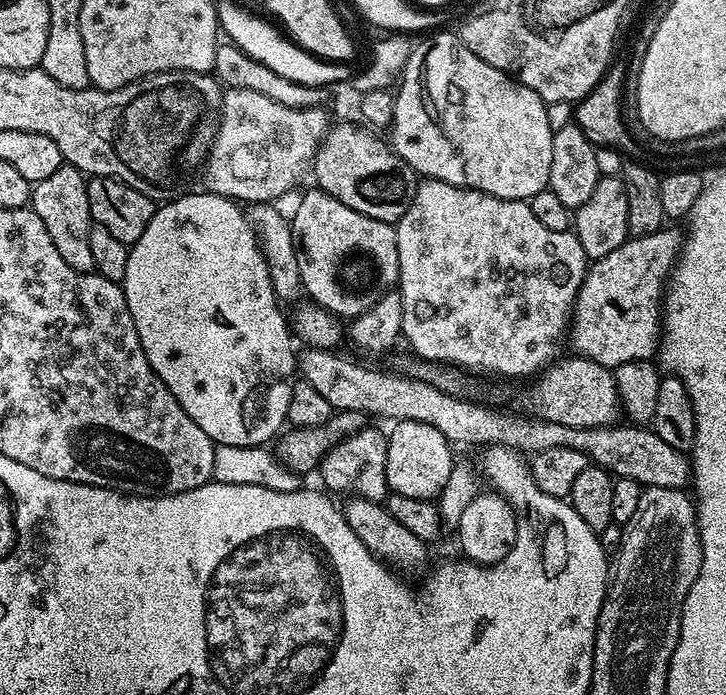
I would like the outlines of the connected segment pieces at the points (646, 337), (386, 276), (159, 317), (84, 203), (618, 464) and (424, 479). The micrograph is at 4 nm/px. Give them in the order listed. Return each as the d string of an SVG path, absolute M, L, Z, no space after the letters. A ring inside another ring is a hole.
M665 226L654 234L631 237L618 250L589 263L570 321L570 340L572 336L581 357L614 370L619 364L657 355L662 344L662 301L682 251L682 232L676 228Z
M319 190L308 192L301 198L296 213L290 216L290 223L300 254L298 266L302 270L304 291L310 297L311 303L322 305L326 311L332 312L335 316L355 318L366 314L387 292L397 287L400 267L398 242L393 225L382 222L378 218L370 218L366 214L358 214L358 210L350 210L350 206L342 206L338 198Z
M192 190L174 200L161 203L150 218L150 226L142 230L142 238L138 238L135 244L129 247L122 287L126 306L134 318L134 326L138 330L138 338L142 342L142 350L150 366L158 374L160 381L172 391L182 410L190 414L190 418L194 418L198 426L202 426L202 430L213 442L217 445L259 448L267 445L269 443L267 440L280 427L285 427L292 386L298 376L298 352L292 349L294 332L285 309L274 294L274 282L270 278L268 263L264 251L260 249L249 213L237 201L230 200L227 196L215 196L213 192L207 190L201 192Z
M64 163L61 168L54 170L54 174L50 174L50 178L35 181L30 207L38 214L38 218L42 218L42 226L46 226L50 242L54 242L58 254L62 254L62 258L66 258L66 262L74 266L76 272L95 273L94 254L90 254L90 230L94 221L90 214L85 173Z
M540 420L540 436L534 442L534 454L554 446L566 446L582 452L595 465L608 469L617 477L620 475L636 480L648 488L679 491L685 489L687 483L691 483L694 470L685 453L667 445L650 428L634 424L627 426L628 428L620 428L621 425L616 424L607 428L576 428Z
M402 420L388 436L387 478L395 495L432 500L443 492L454 467L453 445L434 426L421 421Z

